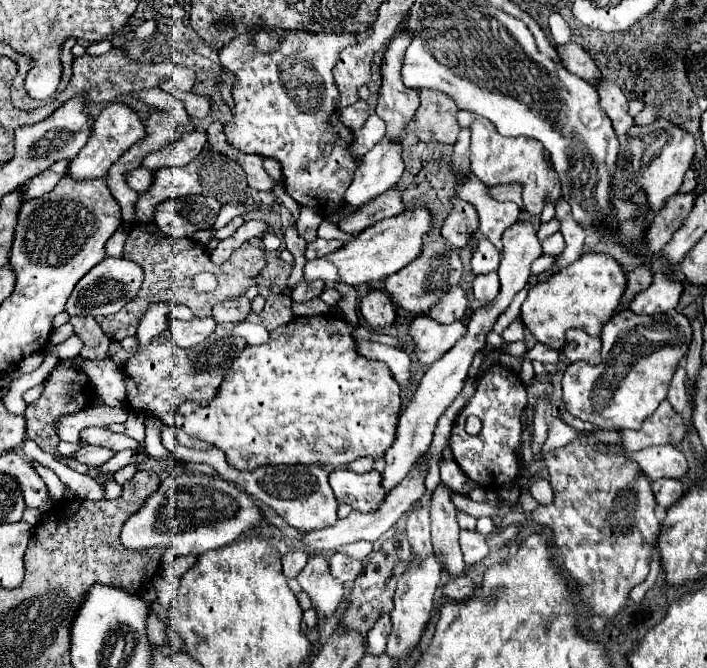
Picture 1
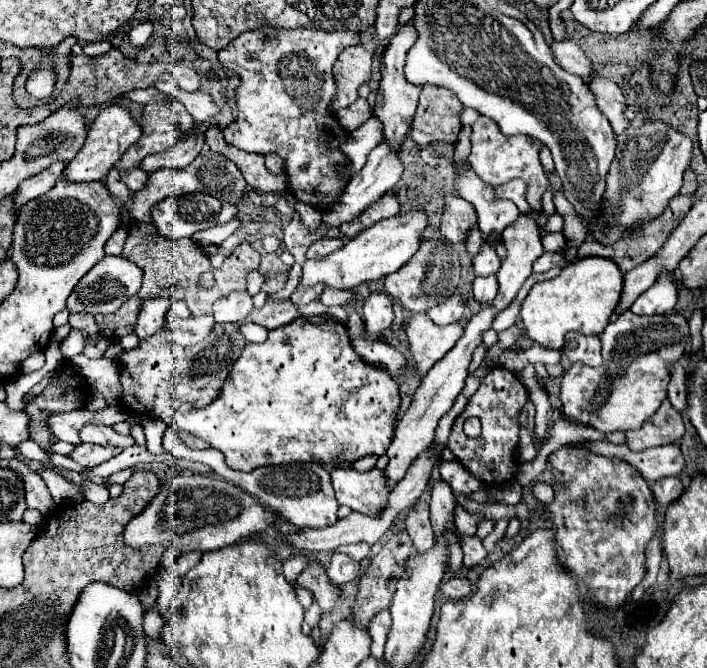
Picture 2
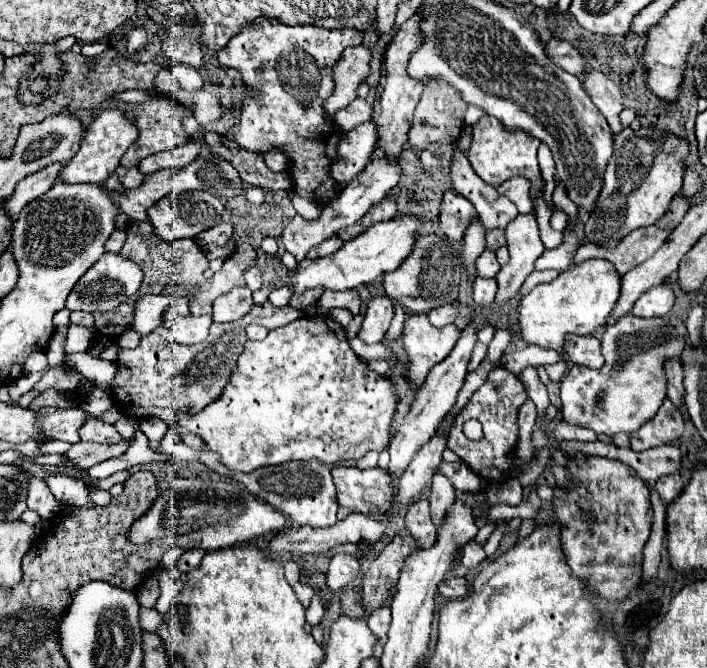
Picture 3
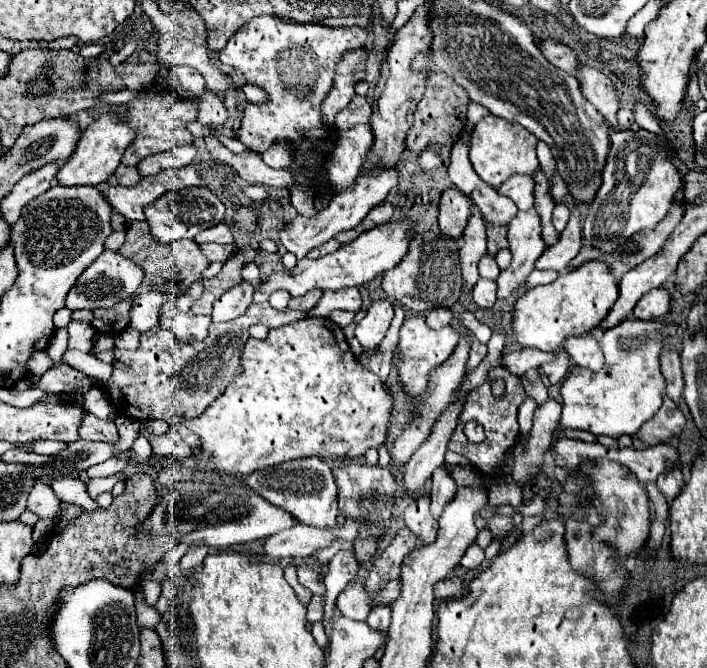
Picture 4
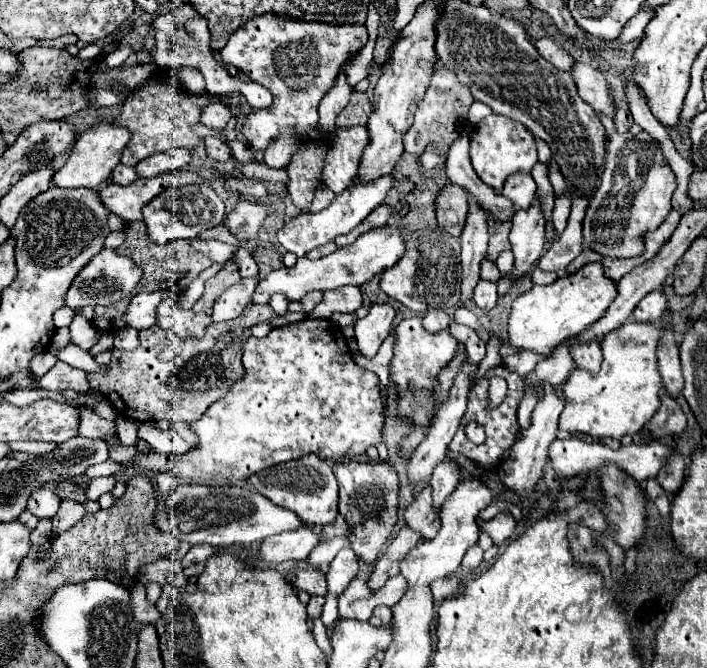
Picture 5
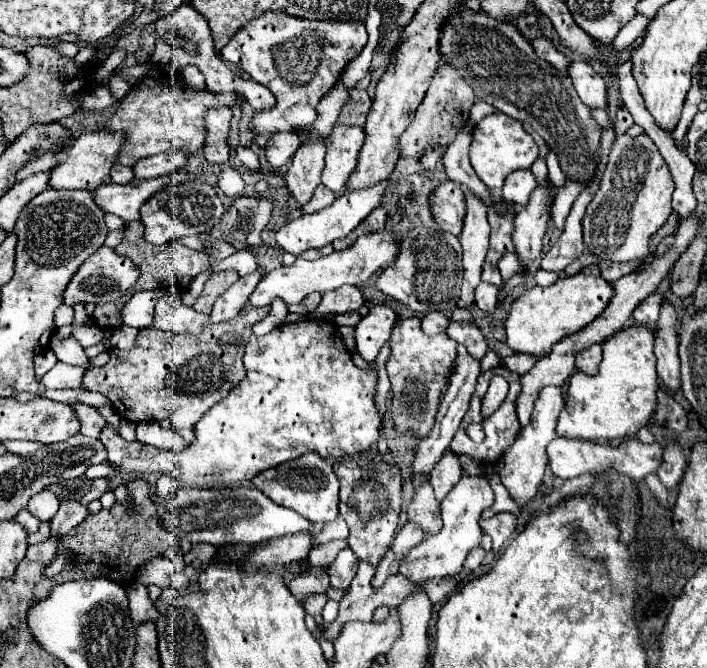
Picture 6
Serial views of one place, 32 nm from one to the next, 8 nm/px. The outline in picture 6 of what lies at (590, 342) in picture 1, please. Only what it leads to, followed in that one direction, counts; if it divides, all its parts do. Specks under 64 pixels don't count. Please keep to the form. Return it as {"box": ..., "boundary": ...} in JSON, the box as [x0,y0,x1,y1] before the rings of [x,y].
{"box":[576,346,602,376],"boundary":[[[590,346],[588,350],[582,350],[582,354],[576,354],[576,368],[588,376],[598,374],[598,366],[602,362],[602,346]]]}

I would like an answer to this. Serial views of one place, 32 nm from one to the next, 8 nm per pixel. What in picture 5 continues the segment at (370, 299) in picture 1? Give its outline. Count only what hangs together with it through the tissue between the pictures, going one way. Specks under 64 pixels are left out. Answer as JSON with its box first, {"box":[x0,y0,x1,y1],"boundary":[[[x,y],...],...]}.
{"box":[356,304,394,358],"boundary":[[[372,304],[368,316],[356,322],[358,350],[366,358],[374,358],[382,342],[388,338],[394,320],[394,308],[390,304]]]}

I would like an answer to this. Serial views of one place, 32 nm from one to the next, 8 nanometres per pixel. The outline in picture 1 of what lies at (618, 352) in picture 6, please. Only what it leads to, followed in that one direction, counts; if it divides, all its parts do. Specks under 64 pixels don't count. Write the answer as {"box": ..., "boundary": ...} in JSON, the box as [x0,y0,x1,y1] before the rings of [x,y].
{"box":[562,308,690,430],"boundary":[[[628,308],[616,312],[600,334],[604,362],[600,366],[574,362],[566,368],[562,378],[566,412],[602,430],[638,430],[666,398],[670,378],[688,352],[690,334],[690,320],[680,312],[654,316],[636,316]]]}

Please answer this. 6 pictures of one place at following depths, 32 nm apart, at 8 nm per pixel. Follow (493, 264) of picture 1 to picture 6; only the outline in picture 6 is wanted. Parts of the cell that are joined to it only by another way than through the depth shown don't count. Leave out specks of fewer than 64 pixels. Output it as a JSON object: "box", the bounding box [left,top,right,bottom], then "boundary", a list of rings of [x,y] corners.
{"box":[482,264,502,286],"boundary":[[[484,264],[484,274],[482,274],[482,280],[484,282],[488,282],[488,284],[494,284],[494,286],[502,286],[502,276],[500,276],[500,272],[498,272],[498,268],[496,266],[488,266],[488,264]]]}

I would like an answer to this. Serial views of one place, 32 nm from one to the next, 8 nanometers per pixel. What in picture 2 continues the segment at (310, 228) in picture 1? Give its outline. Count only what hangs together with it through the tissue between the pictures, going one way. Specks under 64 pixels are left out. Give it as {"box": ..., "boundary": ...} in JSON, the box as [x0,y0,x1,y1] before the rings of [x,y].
{"box":[294,200,322,226],"boundary":[[[294,200],[294,202],[296,202],[294,208],[296,208],[296,212],[300,214],[300,220],[302,220],[306,226],[314,226],[316,222],[320,222],[322,214],[320,214],[312,204],[302,202],[302,200]]]}

